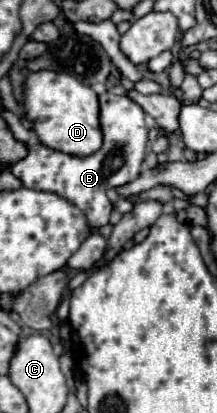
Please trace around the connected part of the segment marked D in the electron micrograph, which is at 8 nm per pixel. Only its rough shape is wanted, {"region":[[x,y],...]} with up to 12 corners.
{"region":[[30,73],[26,119],[42,145],[102,145],[98,95],[68,73]]}

